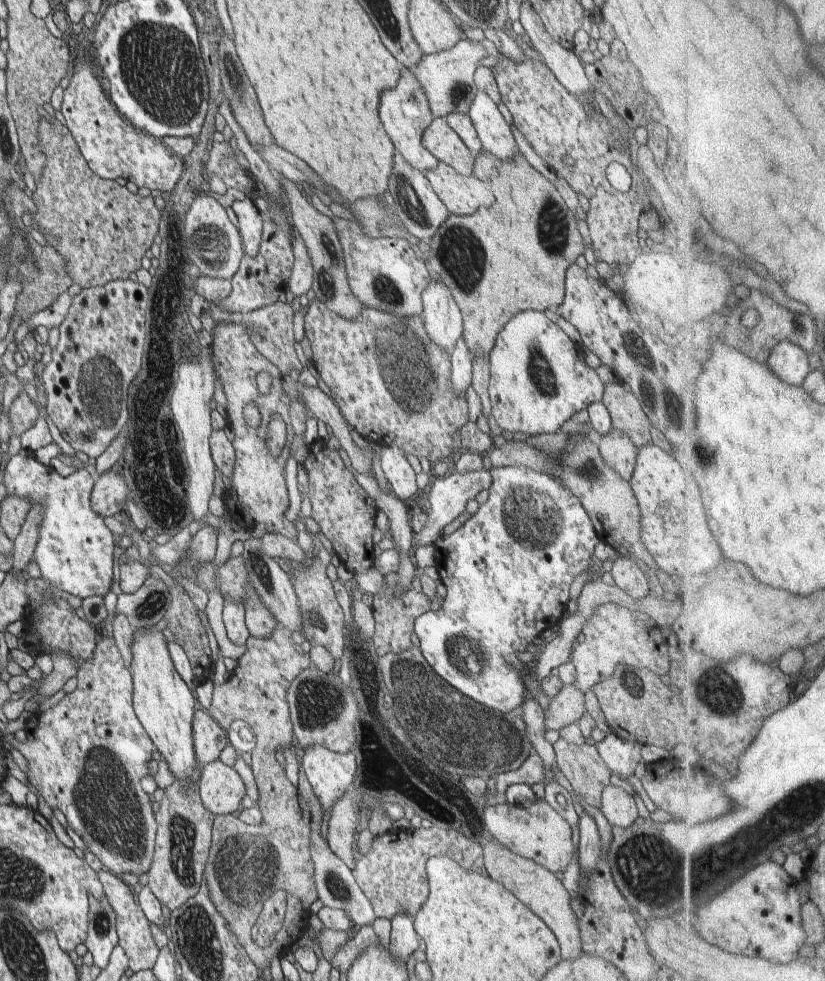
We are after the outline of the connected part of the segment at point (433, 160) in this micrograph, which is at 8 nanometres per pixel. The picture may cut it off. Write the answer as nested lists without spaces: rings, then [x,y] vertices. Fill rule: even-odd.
[[[401,66],[398,84],[390,90],[384,90],[380,96],[380,118],[388,136],[394,143],[395,150],[415,168],[425,172],[436,168],[439,160],[422,144],[423,132],[434,120],[433,112],[423,84],[408,67]]]

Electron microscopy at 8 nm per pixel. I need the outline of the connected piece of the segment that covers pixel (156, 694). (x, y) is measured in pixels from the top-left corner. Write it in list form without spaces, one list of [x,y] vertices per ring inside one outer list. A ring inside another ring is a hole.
[[[152,627],[134,630],[131,644],[130,672],[133,676],[133,707],[144,730],[165,758],[175,782],[186,790],[188,783],[198,784],[201,768],[193,745],[193,716],[197,711],[196,696],[174,666],[169,642],[162,631]]]

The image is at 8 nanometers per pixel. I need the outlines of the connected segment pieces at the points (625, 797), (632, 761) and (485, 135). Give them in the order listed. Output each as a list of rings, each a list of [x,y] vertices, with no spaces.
[[[605,786],[601,803],[601,811],[612,827],[627,827],[639,817],[634,795],[628,794],[623,787]]]
[[[616,731],[596,742],[595,747],[612,774],[625,778],[634,774],[636,766],[643,758],[641,747],[633,739],[624,737]]]
[[[477,91],[468,114],[480,139],[482,150],[491,152],[501,161],[520,155],[510,125],[498,105],[484,91]]]

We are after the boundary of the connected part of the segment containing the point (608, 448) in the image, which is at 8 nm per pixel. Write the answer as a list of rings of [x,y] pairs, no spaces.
[[[612,430],[602,436],[599,451],[604,462],[625,481],[631,479],[639,449],[625,432]]]

